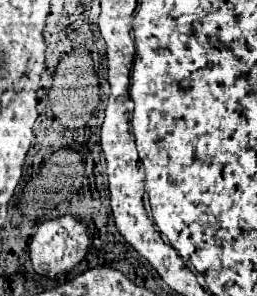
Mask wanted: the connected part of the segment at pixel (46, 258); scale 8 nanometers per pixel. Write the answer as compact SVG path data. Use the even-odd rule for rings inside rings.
M71 213L41 223L35 237L29 243L29 255L31 255L35 273L53 279L57 275L65 275L69 271L73 271L73 267L79 261L83 261L89 251L89 235L85 231L81 231L81 227L87 227L87 223L83 219L75 221L75 215L71 215Z

